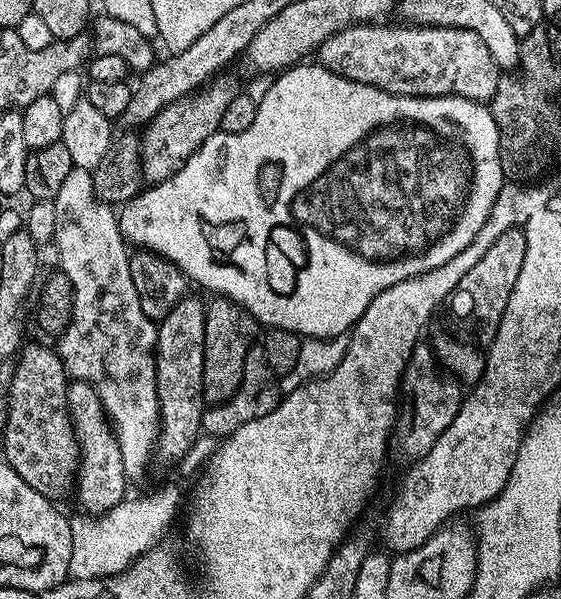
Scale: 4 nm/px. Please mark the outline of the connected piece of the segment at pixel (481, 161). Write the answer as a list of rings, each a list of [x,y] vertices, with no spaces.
[[[312,63],[297,64],[291,69],[283,70],[275,78],[270,91],[267,92],[266,97],[258,105],[258,115],[254,115],[254,123],[247,131],[242,131],[242,135],[230,135],[219,131],[214,135],[210,135],[210,139],[206,139],[206,143],[202,143],[202,147],[198,147],[198,151],[194,151],[194,155],[190,155],[190,159],[184,161],[183,167],[174,175],[170,175],[170,179],[149,184],[143,191],[124,202],[119,210],[118,220],[120,233],[129,246],[149,249],[151,253],[157,253],[160,257],[170,259],[170,263],[174,263],[179,267],[193,286],[201,285],[202,288],[209,289],[212,295],[227,297],[235,305],[241,305],[261,326],[268,329],[294,331],[302,339],[310,337],[343,337],[351,330],[360,316],[364,314],[366,307],[370,307],[370,303],[382,291],[394,287],[394,283],[402,283],[406,279],[429,273],[446,263],[450,263],[450,259],[454,259],[454,255],[466,251],[466,247],[470,247],[470,243],[476,241],[478,234],[487,226],[488,218],[492,216],[492,208],[495,207],[496,200],[500,198],[500,193],[504,190],[506,184],[502,163],[500,162],[500,126],[497,114],[495,112],[492,114],[488,110],[489,106],[479,101],[471,101],[465,97],[399,97],[393,93],[382,91],[378,87],[370,87],[366,83],[358,83],[357,81],[346,79],[342,75],[330,71],[325,65],[319,63],[308,64]]]

